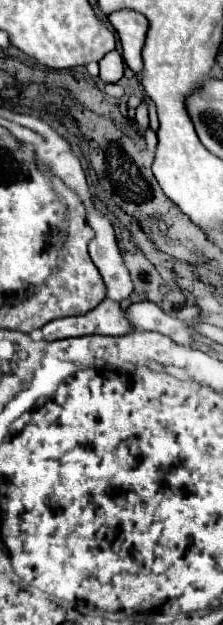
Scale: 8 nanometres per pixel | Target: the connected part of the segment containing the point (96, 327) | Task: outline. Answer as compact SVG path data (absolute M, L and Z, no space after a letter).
M106 298L100 306L92 312L82 316L58 318L48 322L42 328L44 340L62 340L74 336L88 336L88 334L106 334L106 336L122 336L132 332L128 318L118 302Z

